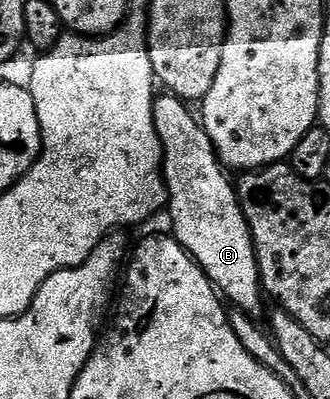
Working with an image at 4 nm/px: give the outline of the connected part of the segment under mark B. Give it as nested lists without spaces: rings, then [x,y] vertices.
[[[173,95],[155,96],[154,122],[156,135],[160,135],[162,144],[162,175],[166,182],[168,198],[168,214],[174,224],[172,236],[182,244],[183,249],[194,258],[194,261],[206,273],[206,277],[213,283],[214,288],[227,302],[235,308],[242,309],[249,317],[261,318],[264,290],[262,276],[258,273],[258,260],[254,250],[254,240],[238,201],[238,191],[233,180],[229,181],[227,170],[218,160],[218,152],[214,149],[208,131],[203,127],[201,120],[196,116],[189,104]]]

